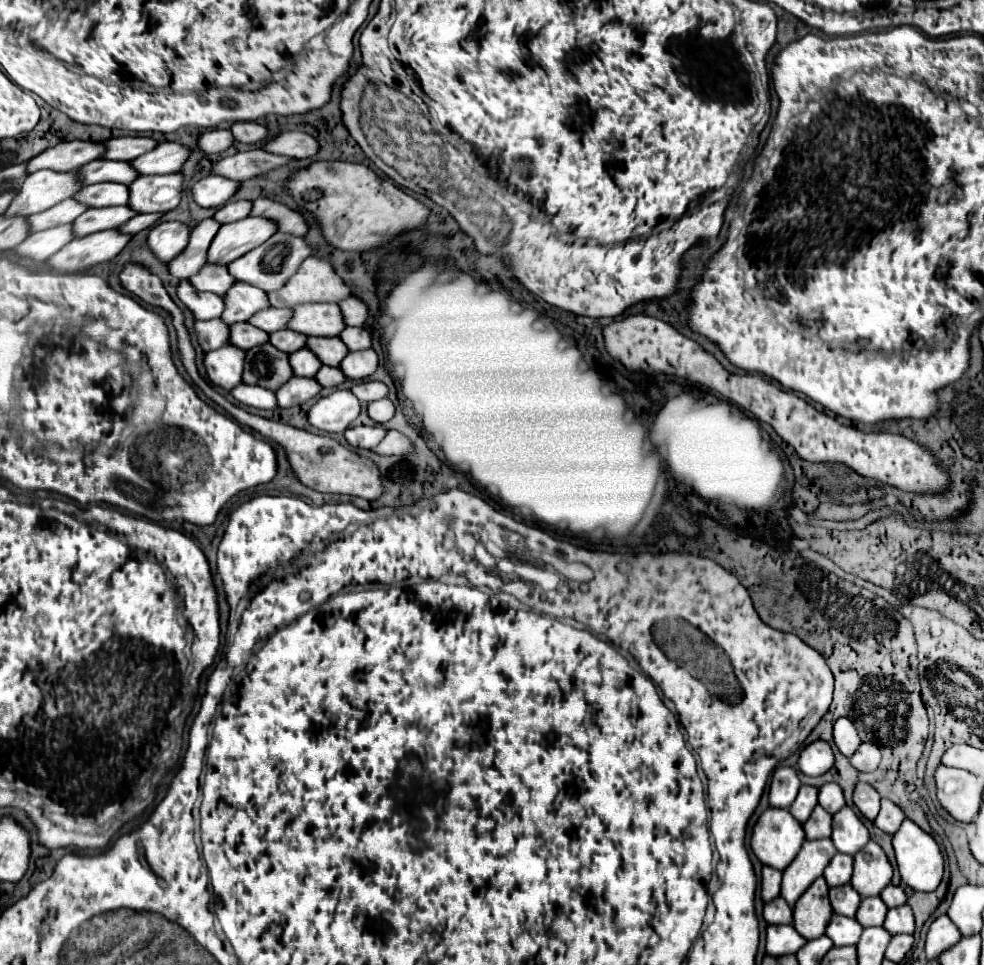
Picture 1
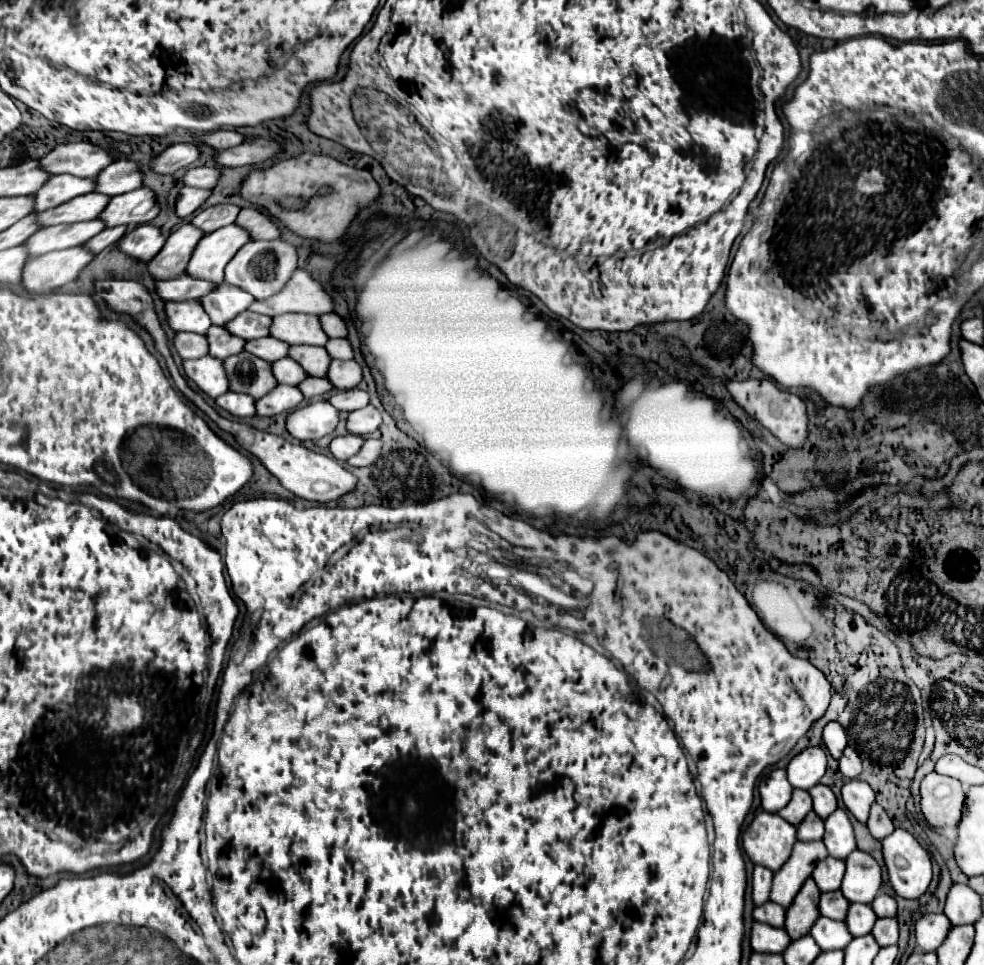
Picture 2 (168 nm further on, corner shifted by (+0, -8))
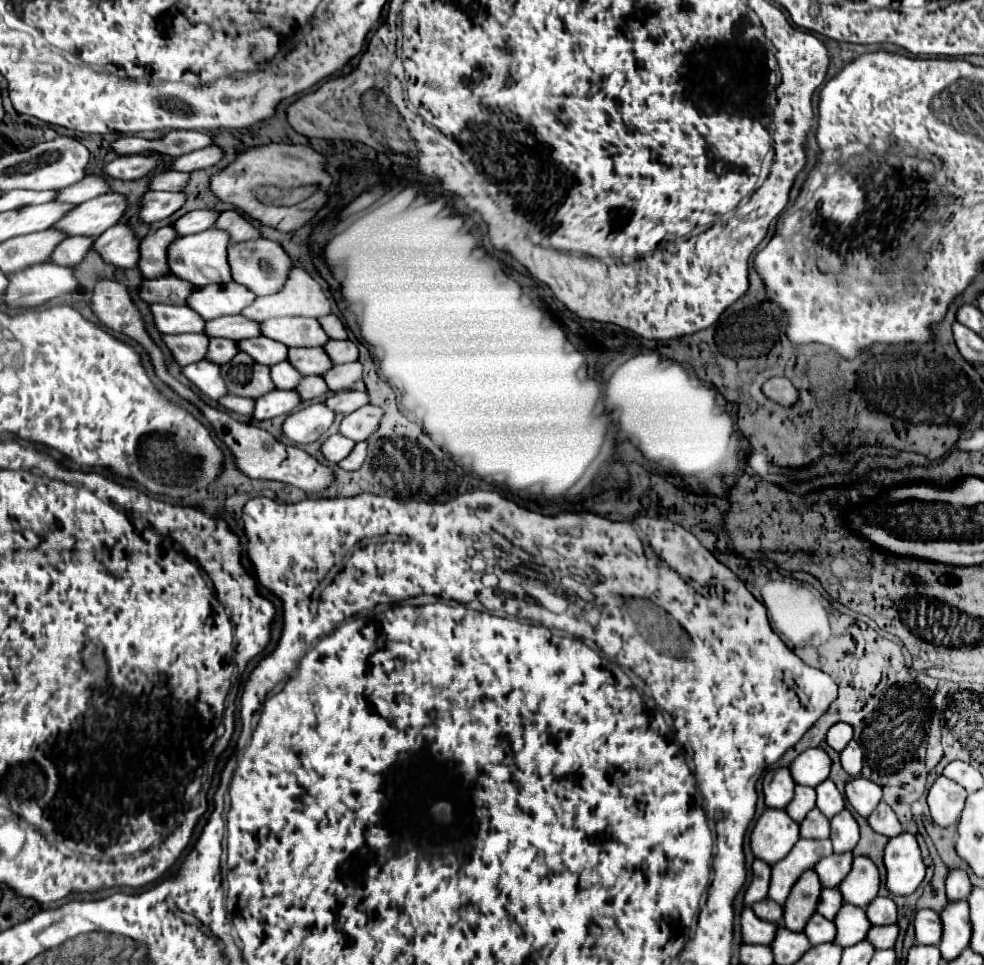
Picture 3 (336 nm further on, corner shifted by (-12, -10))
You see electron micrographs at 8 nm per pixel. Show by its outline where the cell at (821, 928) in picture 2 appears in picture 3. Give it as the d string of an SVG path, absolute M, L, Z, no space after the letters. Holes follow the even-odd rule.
M812 914L810 922L806 922L804 930L806 938L810 938L810 944L822 944L822 942L832 942L834 940L834 924L822 914Z

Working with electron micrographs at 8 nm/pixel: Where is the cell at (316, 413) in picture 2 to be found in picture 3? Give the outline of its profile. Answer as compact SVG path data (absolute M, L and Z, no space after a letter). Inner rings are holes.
M310 404L308 408L290 414L284 420L282 430L290 440L298 444L310 444L330 428L332 420L334 412L330 408L326 408L324 404Z

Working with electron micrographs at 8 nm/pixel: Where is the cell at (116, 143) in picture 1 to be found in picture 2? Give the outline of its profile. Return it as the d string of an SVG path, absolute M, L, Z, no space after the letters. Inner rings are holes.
M90 142L60 144L50 154L40 158L40 166L50 174L74 174L80 178L96 178L112 162L112 152Z

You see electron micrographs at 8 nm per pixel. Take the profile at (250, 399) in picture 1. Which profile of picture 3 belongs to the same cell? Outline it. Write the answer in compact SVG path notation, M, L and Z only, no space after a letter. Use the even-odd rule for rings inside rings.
M228 394L228 396L222 396L218 402L220 402L220 406L224 406L226 410L236 412L236 414L248 414L250 416L254 410L254 400L250 400L250 398L238 398L238 396Z

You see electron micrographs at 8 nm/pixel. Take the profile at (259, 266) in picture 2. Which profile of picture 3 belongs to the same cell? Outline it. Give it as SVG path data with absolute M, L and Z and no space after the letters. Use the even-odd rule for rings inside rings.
M264 238L230 244L228 246L228 264L230 264L232 280L246 286L256 296L266 296L266 294L278 292L282 288L282 284L286 282L288 270L292 268L292 262L290 262L288 254L282 250L282 246L278 242L264 240Z

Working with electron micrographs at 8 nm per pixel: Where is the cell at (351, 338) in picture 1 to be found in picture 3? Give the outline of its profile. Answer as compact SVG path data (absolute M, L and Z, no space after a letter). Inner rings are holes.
M328 340L324 346L324 352L330 356L334 364L358 360L358 348L350 340Z

